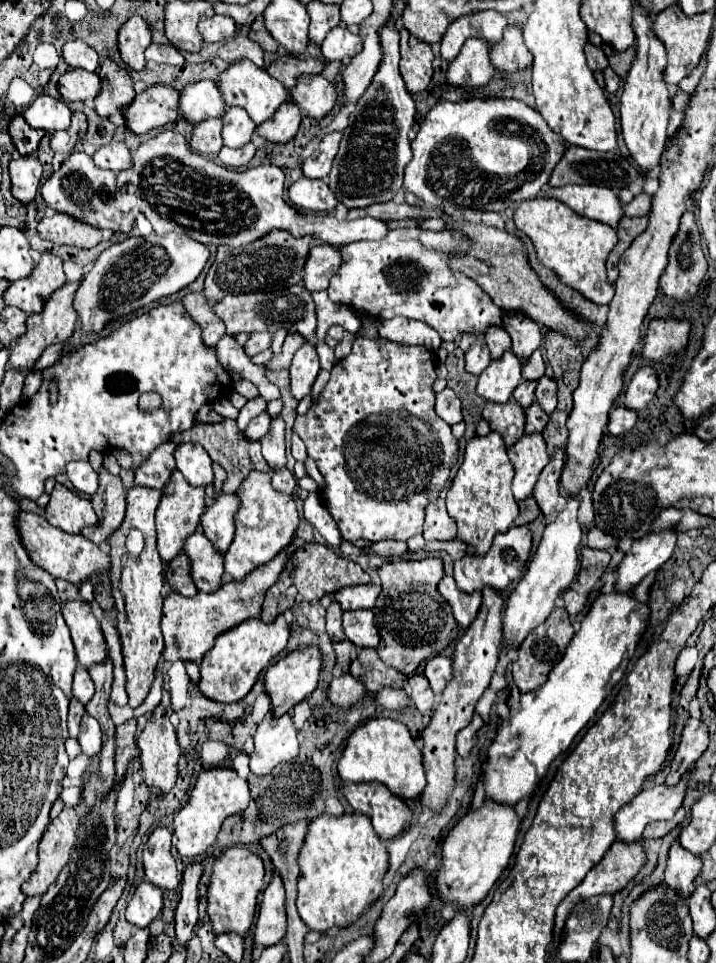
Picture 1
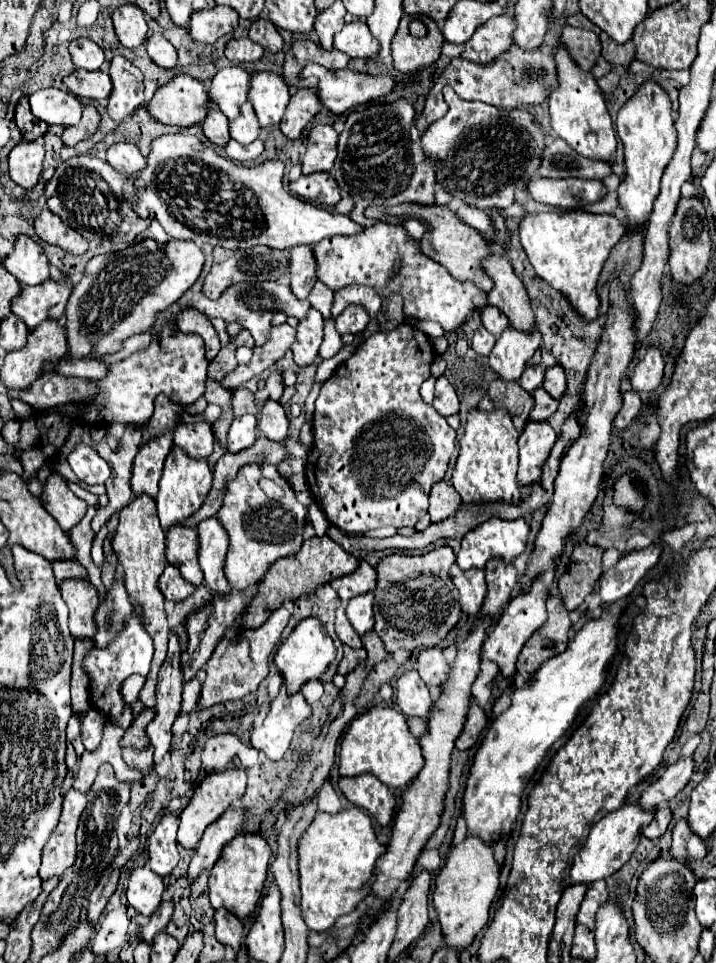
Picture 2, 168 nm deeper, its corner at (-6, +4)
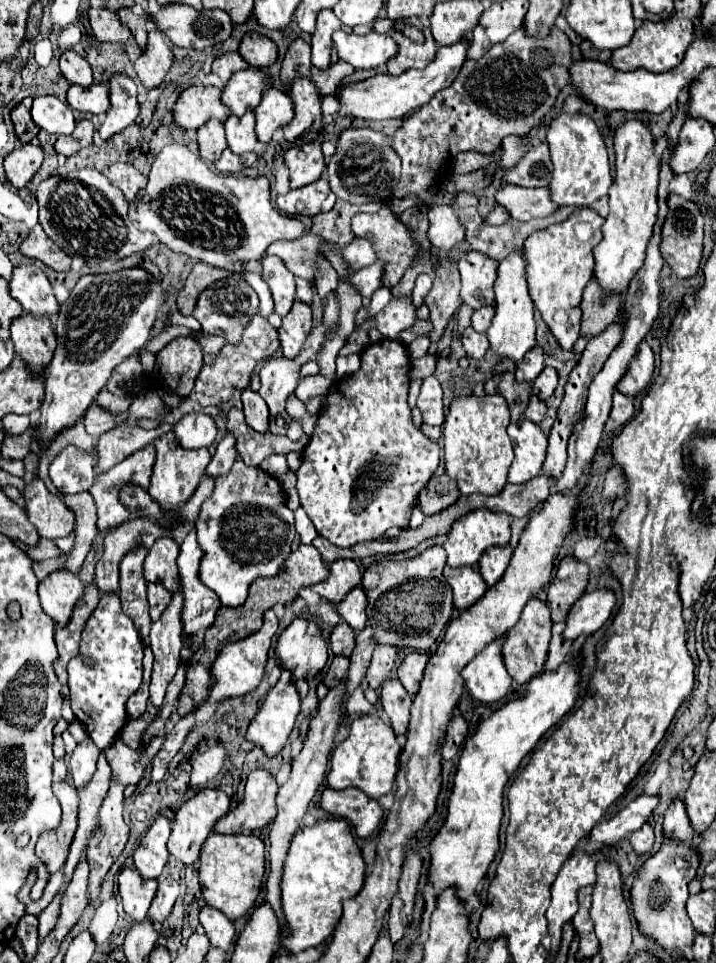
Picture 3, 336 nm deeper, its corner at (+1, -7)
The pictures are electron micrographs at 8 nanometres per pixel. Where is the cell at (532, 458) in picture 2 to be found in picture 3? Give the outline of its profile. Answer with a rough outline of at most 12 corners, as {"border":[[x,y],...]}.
{"border":[[524,417],[508,427],[516,455],[508,483],[540,475],[548,439]]}

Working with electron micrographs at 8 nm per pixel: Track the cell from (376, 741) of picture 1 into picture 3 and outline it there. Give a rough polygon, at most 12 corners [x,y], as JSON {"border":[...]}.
{"border":[[378,715],[352,721],[330,759],[332,789],[380,799],[402,747]]}

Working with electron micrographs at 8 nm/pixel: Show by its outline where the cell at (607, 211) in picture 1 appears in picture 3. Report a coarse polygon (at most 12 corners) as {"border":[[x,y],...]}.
{"border":[[506,185],[496,201],[518,221],[560,209],[548,189]]}

